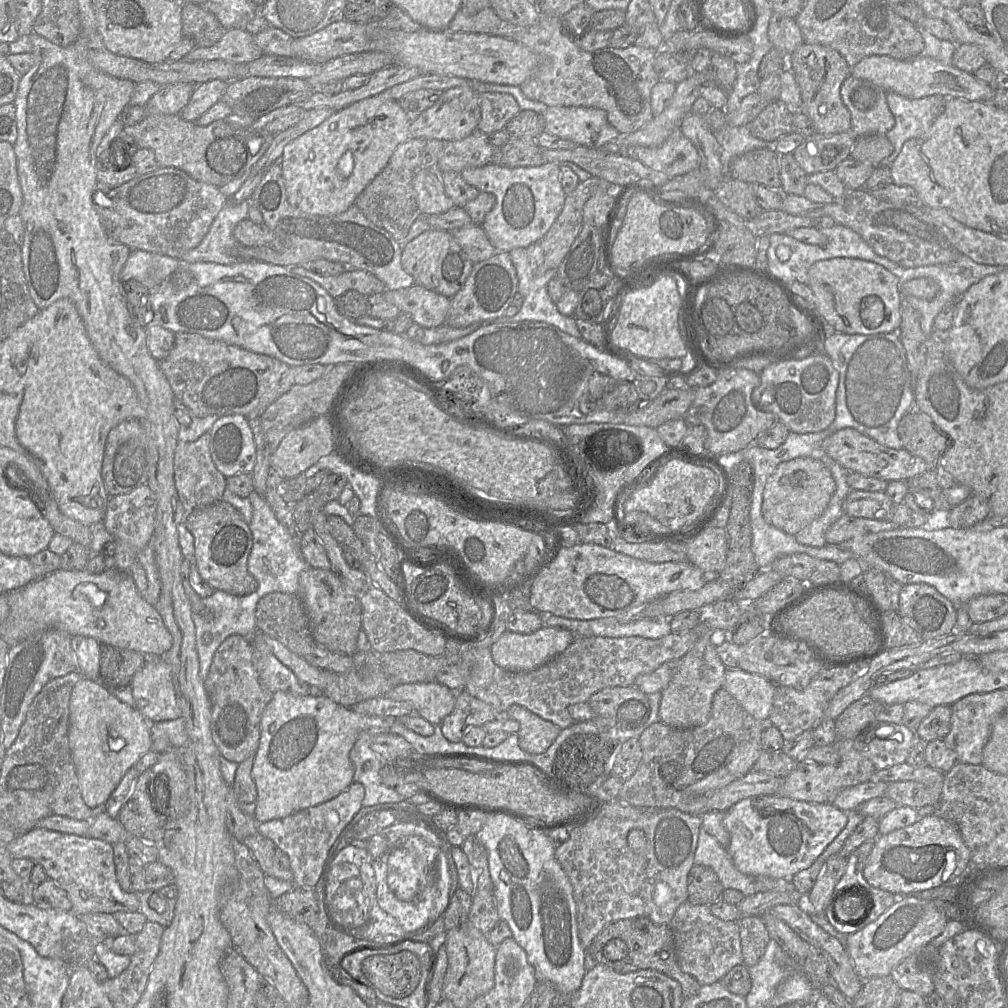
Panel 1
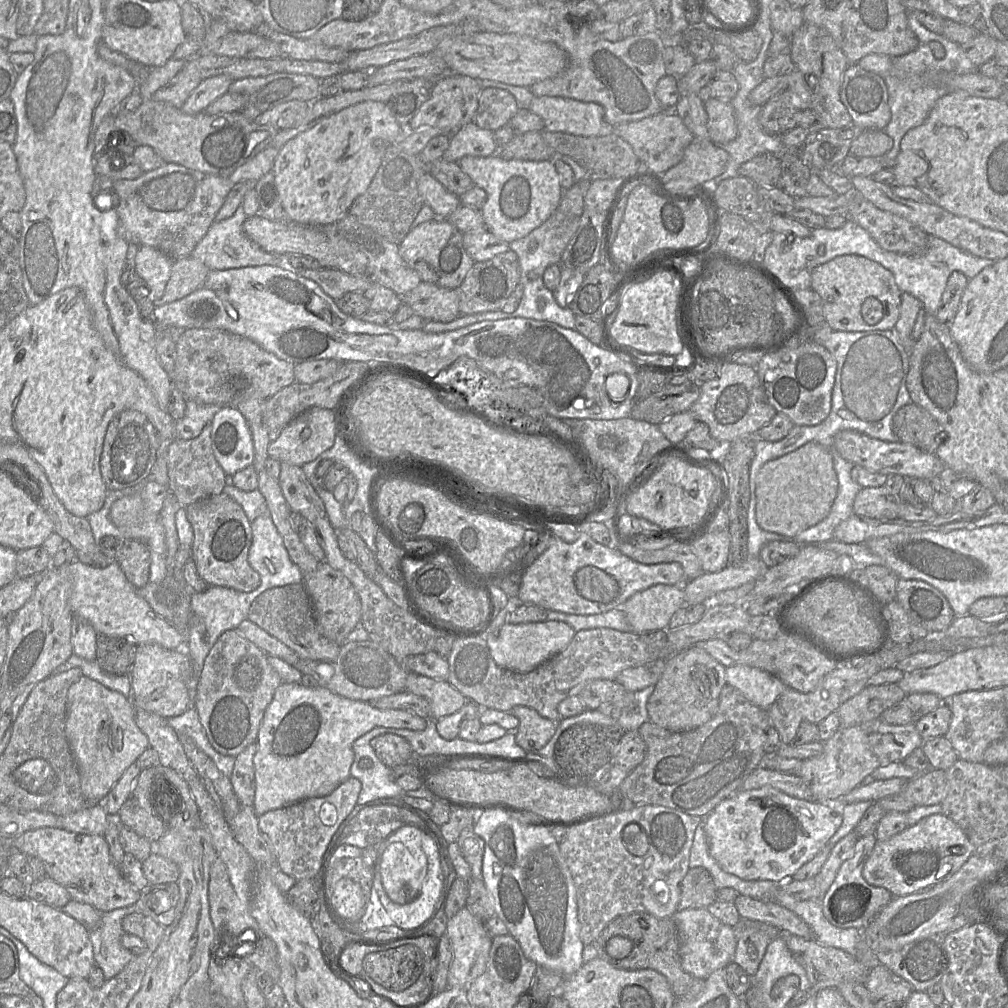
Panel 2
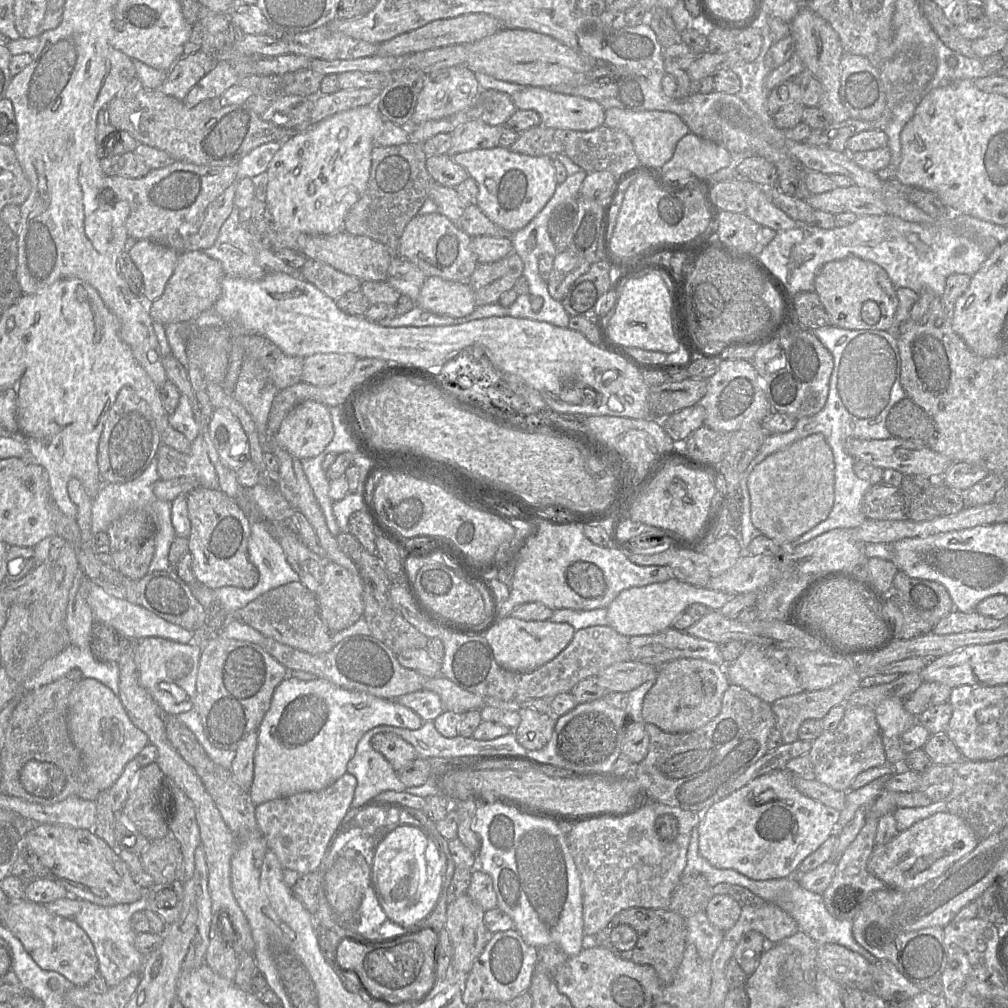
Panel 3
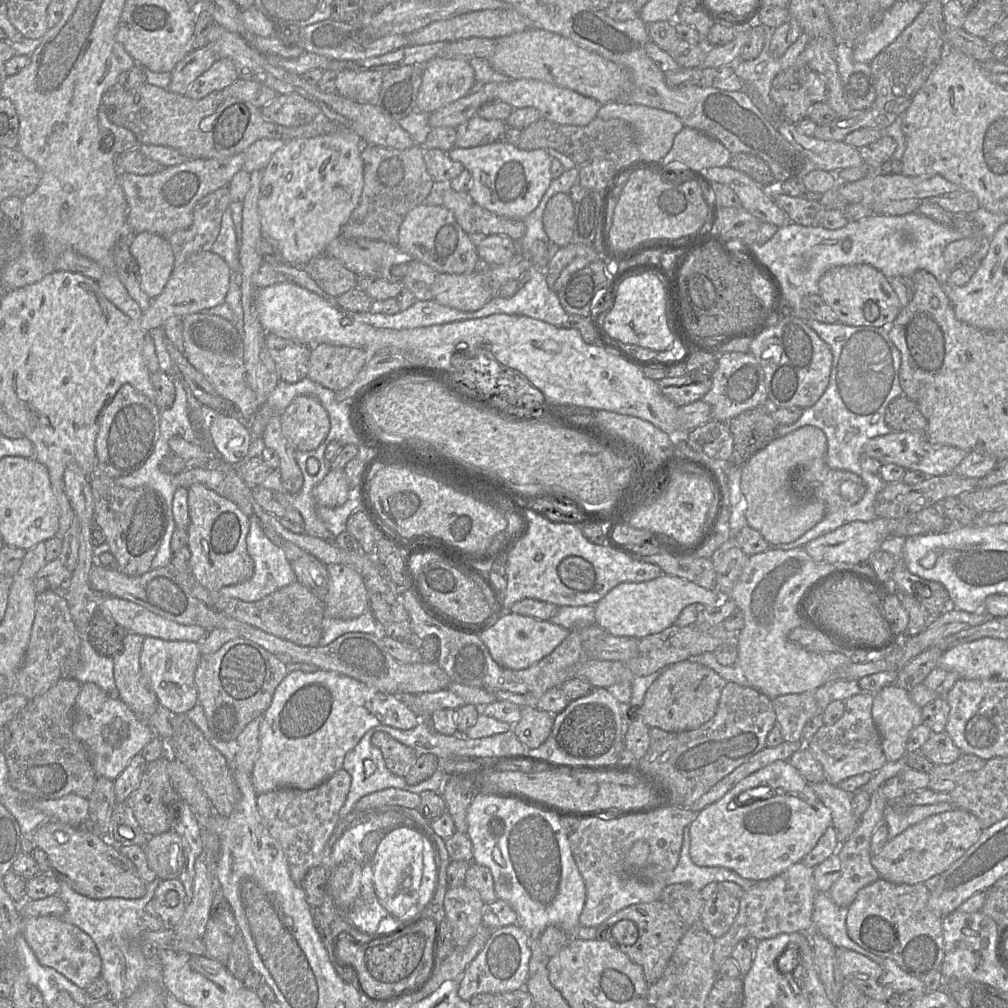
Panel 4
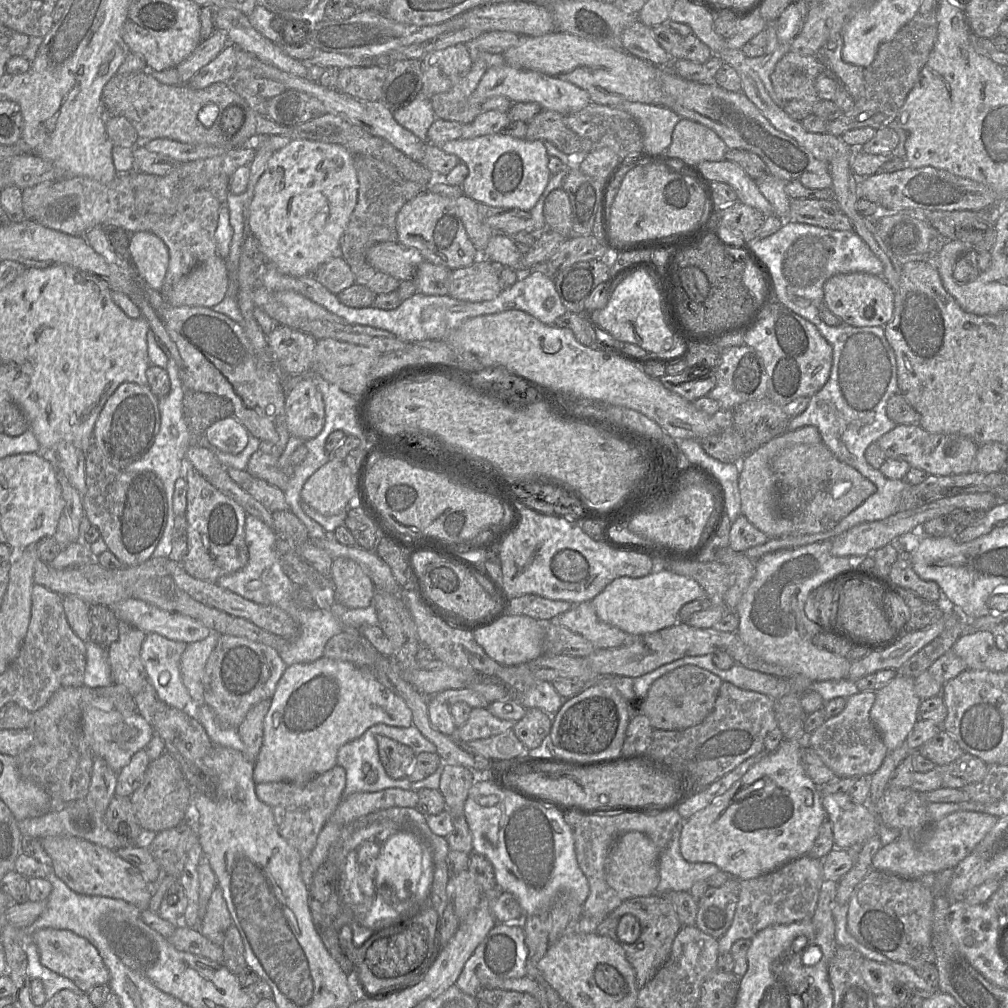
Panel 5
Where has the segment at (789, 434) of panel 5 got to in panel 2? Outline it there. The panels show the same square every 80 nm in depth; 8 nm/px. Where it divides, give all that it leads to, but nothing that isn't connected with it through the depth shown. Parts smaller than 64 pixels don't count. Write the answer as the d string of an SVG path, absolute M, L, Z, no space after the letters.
M810 441L761 467L756 477L756 521L765 531L793 539L828 516L837 492L832 454L818 442Z

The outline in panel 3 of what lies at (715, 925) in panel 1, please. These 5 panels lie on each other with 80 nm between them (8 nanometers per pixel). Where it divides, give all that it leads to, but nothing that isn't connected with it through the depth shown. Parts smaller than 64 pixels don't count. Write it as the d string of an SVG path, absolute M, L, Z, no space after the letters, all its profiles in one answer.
M700 911L686 918L685 921L686 943L695 946L701 959L711 961L723 940L724 932L710 923L705 911Z

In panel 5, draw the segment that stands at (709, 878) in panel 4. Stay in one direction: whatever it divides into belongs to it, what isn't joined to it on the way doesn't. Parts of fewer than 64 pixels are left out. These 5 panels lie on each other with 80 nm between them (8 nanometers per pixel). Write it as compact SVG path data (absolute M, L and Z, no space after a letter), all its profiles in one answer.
M680 821L667 847L660 852L659 883L655 895L669 891L689 892L697 881L706 881L718 873L719 868L712 863L690 863L680 853L680 835L684 821Z

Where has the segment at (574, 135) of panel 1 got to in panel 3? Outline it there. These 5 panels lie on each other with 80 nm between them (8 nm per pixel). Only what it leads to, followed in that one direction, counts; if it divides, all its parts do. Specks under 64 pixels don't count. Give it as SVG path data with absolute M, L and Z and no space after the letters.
M524 87L511 95L515 107L520 110L534 110L540 117L542 125L550 129L567 129L575 131L592 131L605 121L605 110L590 99L550 91L544 87Z

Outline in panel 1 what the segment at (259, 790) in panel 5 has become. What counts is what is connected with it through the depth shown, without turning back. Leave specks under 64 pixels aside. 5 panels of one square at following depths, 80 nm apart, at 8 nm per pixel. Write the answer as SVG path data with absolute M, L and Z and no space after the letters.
M353 782L332 800L303 809L282 819L257 824L257 831L270 839L288 856L295 886L302 889L315 888L323 870L325 871L330 848L363 807L364 797L364 786Z

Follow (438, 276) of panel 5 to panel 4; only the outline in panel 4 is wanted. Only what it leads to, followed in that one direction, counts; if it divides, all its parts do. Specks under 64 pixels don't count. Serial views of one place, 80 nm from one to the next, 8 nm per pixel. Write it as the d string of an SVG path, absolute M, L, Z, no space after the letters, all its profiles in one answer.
M418 260L392 267L392 275L398 276L403 288L412 292L416 300L431 300L432 285L438 273Z

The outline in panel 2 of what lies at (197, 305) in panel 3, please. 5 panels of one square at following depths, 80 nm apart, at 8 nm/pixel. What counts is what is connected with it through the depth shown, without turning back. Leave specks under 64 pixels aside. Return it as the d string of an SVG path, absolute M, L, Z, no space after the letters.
M193 256L173 261L164 295L157 304L182 299L203 286L210 269Z

